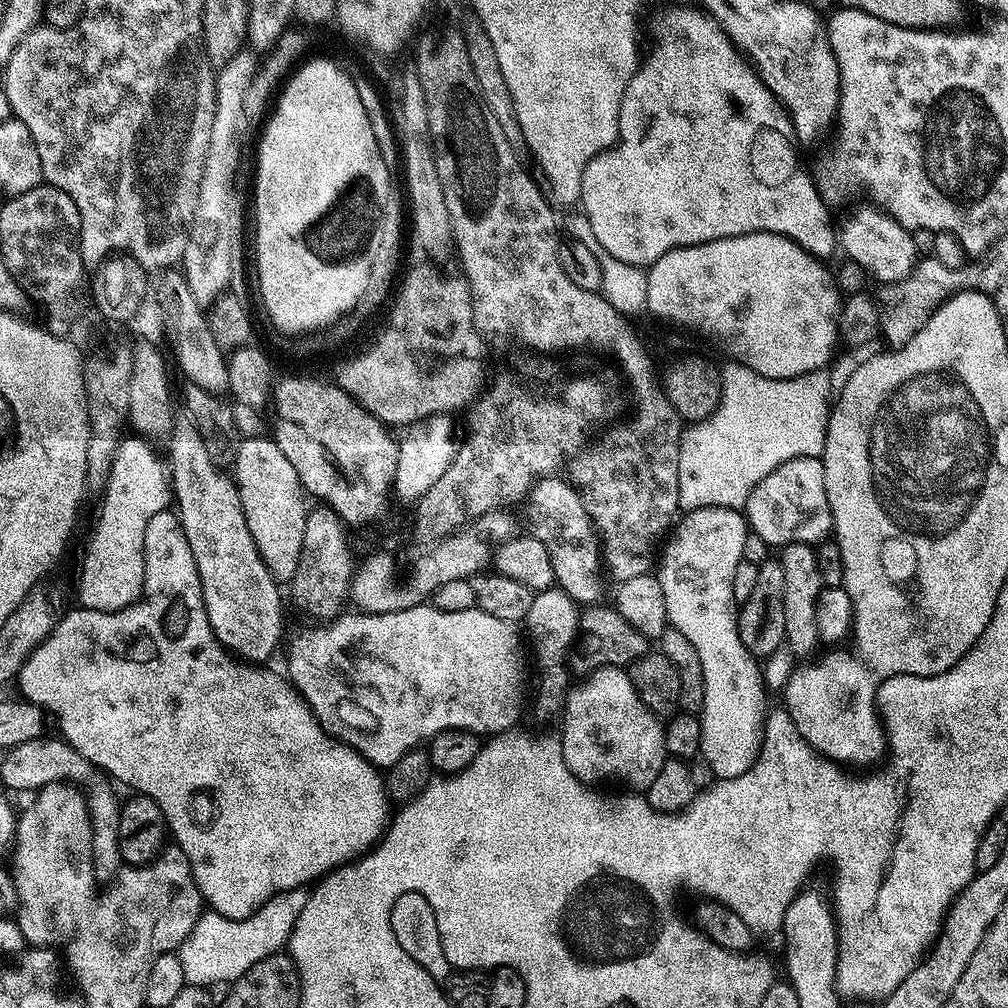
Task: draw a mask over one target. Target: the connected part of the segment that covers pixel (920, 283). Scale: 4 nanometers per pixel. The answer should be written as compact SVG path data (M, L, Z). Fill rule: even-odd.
M928 254L917 259L908 271L908 276L901 280L896 280L892 284L885 284L879 289L881 292L874 296L874 303L880 315L878 327L879 335L884 336L885 345L893 349L901 348L929 318L936 313L937 308L948 299L955 296L957 292L972 292L972 286L964 286L964 267L947 268L938 262L936 257Z

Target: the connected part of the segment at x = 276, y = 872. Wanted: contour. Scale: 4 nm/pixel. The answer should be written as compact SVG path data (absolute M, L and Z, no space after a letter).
M159 510L153 511L152 516L146 522L146 526L143 529L142 535L142 551L144 554L144 561L146 562L145 568L145 582L144 582L144 594L132 604L129 608L123 608L118 612L99 612L96 608L85 608L83 606L76 606L73 612L68 612L57 619L56 624L52 627L52 633L37 646L31 654L28 656L28 660L20 668L20 675L18 677L19 683L24 684L48 684L48 708L56 715L56 724L60 727L59 735L62 737L65 744L69 748L73 748L76 753L87 763L91 764L93 768L104 772L108 776L113 776L116 780L121 780L124 784L129 784L130 787L136 788L135 790L139 795L148 796L158 806L158 810L162 810L164 815L164 822L167 831L174 839L175 847L180 848L185 854L186 858L192 864L192 877L194 882L198 886L203 903L207 905L209 909L218 914L222 914L227 920L245 920L247 916L252 916L256 913L257 908L261 904L264 904L269 897L276 895L278 892L288 892L291 888L301 888L309 885L311 882L315 882L325 874L332 871L334 868L339 868L341 864L349 863L361 856L365 852L369 851L379 841L380 837L384 835L386 831L386 825L390 820L390 801L382 791L382 776L379 771L373 765L369 764L367 760L364 760L356 752L353 752L351 748L337 742L333 737L325 734L322 731L321 725L317 724L316 717L312 714L312 709L304 703L303 699L298 695L295 688L283 675L275 676L272 672L267 672L264 666L254 666L252 670L244 670L243 665L234 663L235 661L229 660L228 662L222 655L224 655L223 649L220 648L216 641L216 637L212 633L212 627L208 622L208 615L204 610L204 599L202 598L202 590L200 589L200 579L198 578L198 572L194 566L194 556L190 554L190 542L186 542L186 534L182 530L180 525L179 515L175 511L169 510L169 512L159 512Z

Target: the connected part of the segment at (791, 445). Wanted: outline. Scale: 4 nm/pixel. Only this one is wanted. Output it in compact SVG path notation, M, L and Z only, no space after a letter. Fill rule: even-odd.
M739 362L729 363L720 385L720 405L707 420L683 429L678 454L678 498L684 510L697 508L743 509L750 494L766 474L803 456L824 455L830 401L834 396L827 371L807 372L789 380L766 378Z

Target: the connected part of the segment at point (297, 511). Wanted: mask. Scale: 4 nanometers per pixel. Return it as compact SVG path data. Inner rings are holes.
M268 436L248 438L239 446L237 443L233 456L232 477L246 514L247 529L266 562L266 570L270 570L278 582L291 581L294 570L298 570L308 513L308 500L298 472L287 461L275 440Z

